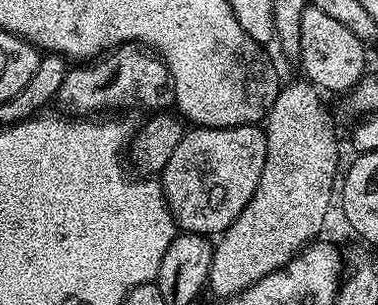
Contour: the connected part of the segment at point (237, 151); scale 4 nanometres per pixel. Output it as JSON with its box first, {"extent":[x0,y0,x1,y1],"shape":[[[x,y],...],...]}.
{"extent":[162,124,266,233],"shape":[[[259,124],[221,129],[189,128],[174,155],[170,155],[170,163],[166,163],[162,174],[164,198],[177,226],[186,233],[223,233],[234,219],[238,219],[238,215],[242,215],[242,207],[250,203],[250,195],[254,195],[258,179],[262,179],[262,163],[266,163],[266,135]]]}

